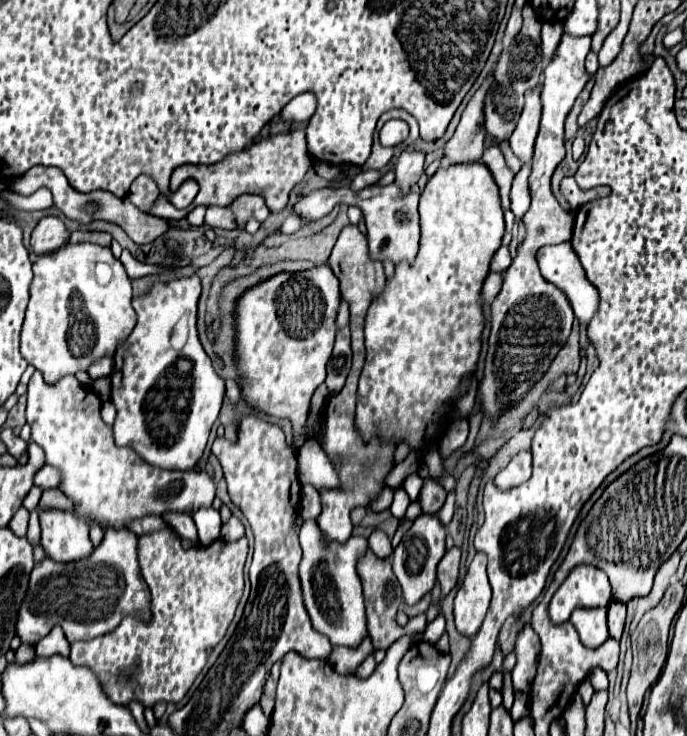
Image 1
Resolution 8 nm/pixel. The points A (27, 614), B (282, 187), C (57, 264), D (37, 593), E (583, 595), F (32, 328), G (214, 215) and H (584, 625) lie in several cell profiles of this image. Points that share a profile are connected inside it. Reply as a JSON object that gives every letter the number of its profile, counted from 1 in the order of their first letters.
{"A":1,"B":2,"C":3,"D":1,"E":4,"F":3,"G":5,"H":6}

